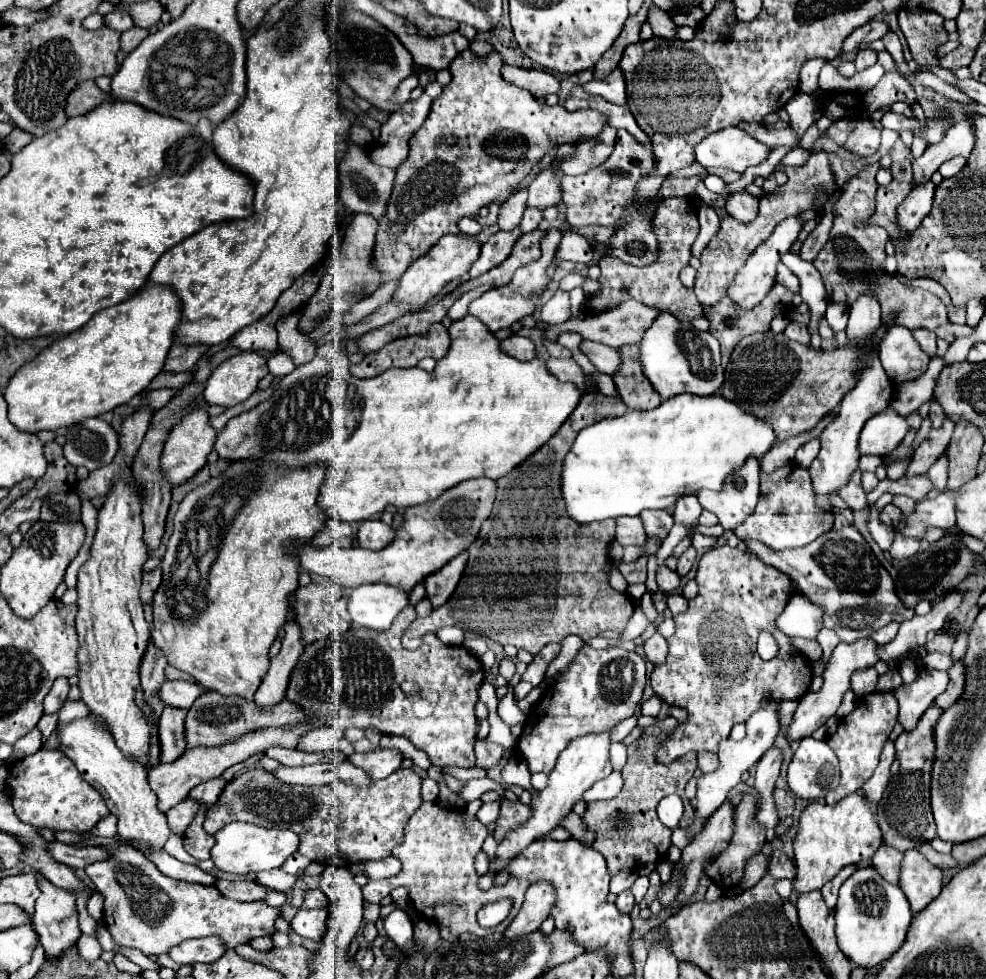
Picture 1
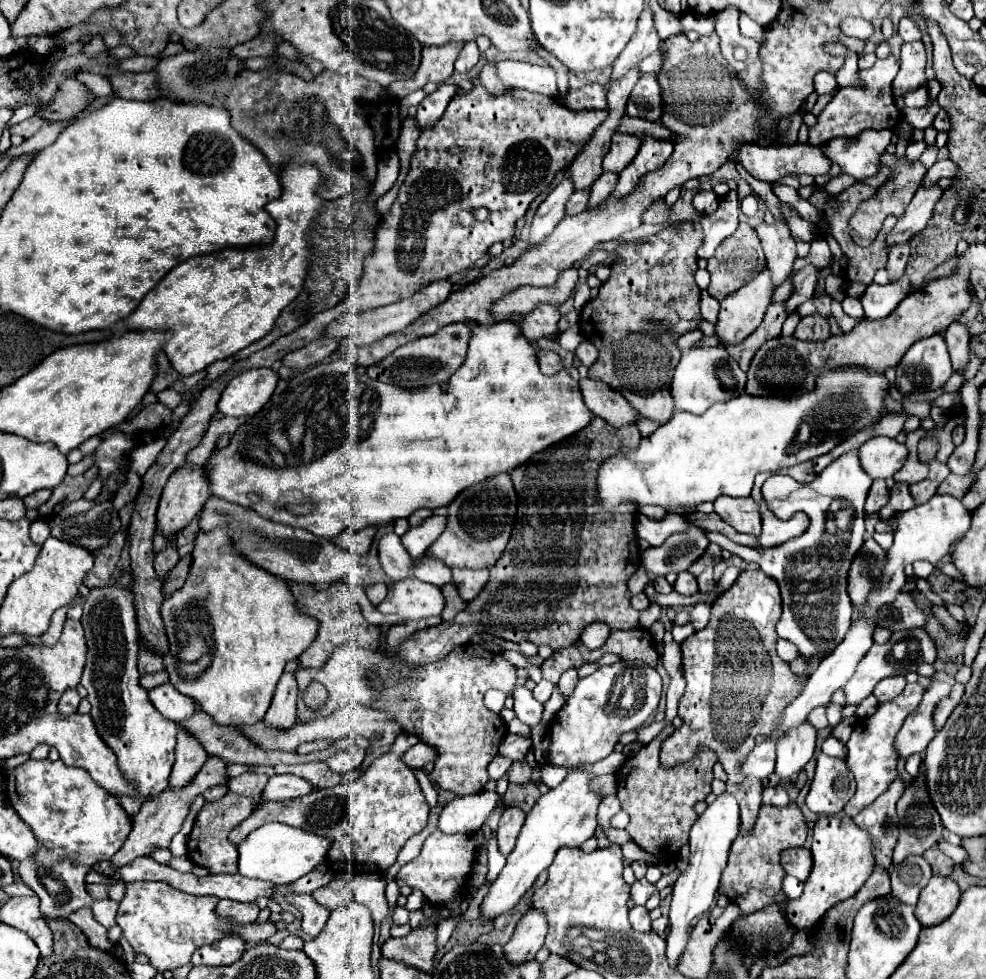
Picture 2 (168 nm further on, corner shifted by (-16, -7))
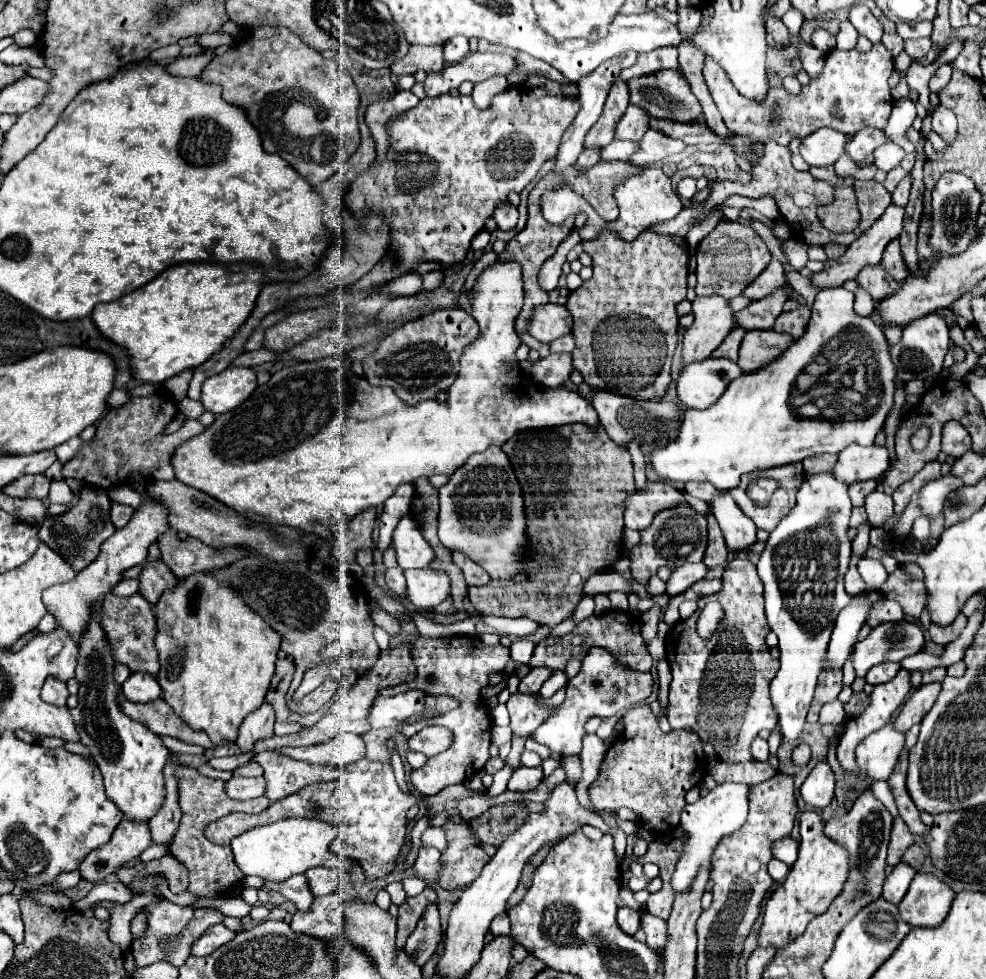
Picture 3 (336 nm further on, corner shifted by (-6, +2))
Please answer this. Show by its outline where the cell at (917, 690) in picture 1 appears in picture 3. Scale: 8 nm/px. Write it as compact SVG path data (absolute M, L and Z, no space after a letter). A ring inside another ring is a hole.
M886 724L878 732L866 736L866 740L862 740L862 744L856 748L856 764L860 776L866 774L874 782L886 780L894 770L902 746L904 734L896 732L892 724Z

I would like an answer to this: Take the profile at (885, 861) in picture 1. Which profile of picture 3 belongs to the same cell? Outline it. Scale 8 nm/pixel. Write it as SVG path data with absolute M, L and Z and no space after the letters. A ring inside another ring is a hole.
M900 862L900 864L888 874L888 878L886 878L886 882L884 882L882 898L888 900L888 902L892 902L892 904L898 904L898 902L904 898L904 894L908 892L908 886L910 886L914 874L916 874L914 868L908 868L908 864Z

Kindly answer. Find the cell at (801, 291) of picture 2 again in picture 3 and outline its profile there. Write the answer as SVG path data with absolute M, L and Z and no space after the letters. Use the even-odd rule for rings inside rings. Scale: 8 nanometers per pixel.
M786 286L778 288L774 294L748 304L744 310L734 312L736 328L742 330L772 330L774 320L782 312L782 306L786 302Z

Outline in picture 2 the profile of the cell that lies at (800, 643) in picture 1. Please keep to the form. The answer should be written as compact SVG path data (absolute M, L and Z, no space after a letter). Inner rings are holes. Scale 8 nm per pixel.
M778 639L778 655L780 655L784 661L794 661L794 659L800 655L800 651L798 651L796 645L792 645L790 641Z

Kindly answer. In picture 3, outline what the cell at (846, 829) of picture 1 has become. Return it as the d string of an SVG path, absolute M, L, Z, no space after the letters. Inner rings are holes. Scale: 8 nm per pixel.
M802 812L800 816L800 854L796 864L792 866L792 872L788 874L786 882L780 882L778 888L772 892L772 896L766 902L762 926L758 932L758 946L768 948L774 946L776 950L786 948L790 940L798 938L808 922L826 912L830 902L838 896L842 890L842 884L848 876L848 850L830 838L824 836L824 824L816 812Z

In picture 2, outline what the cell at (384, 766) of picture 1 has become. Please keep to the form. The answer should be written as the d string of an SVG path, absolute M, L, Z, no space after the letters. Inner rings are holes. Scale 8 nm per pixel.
M416 743L412 749L408 749L402 757L402 761L410 767L410 769L420 769L426 763L432 763L436 759L436 751L434 747L426 745L426 743Z

